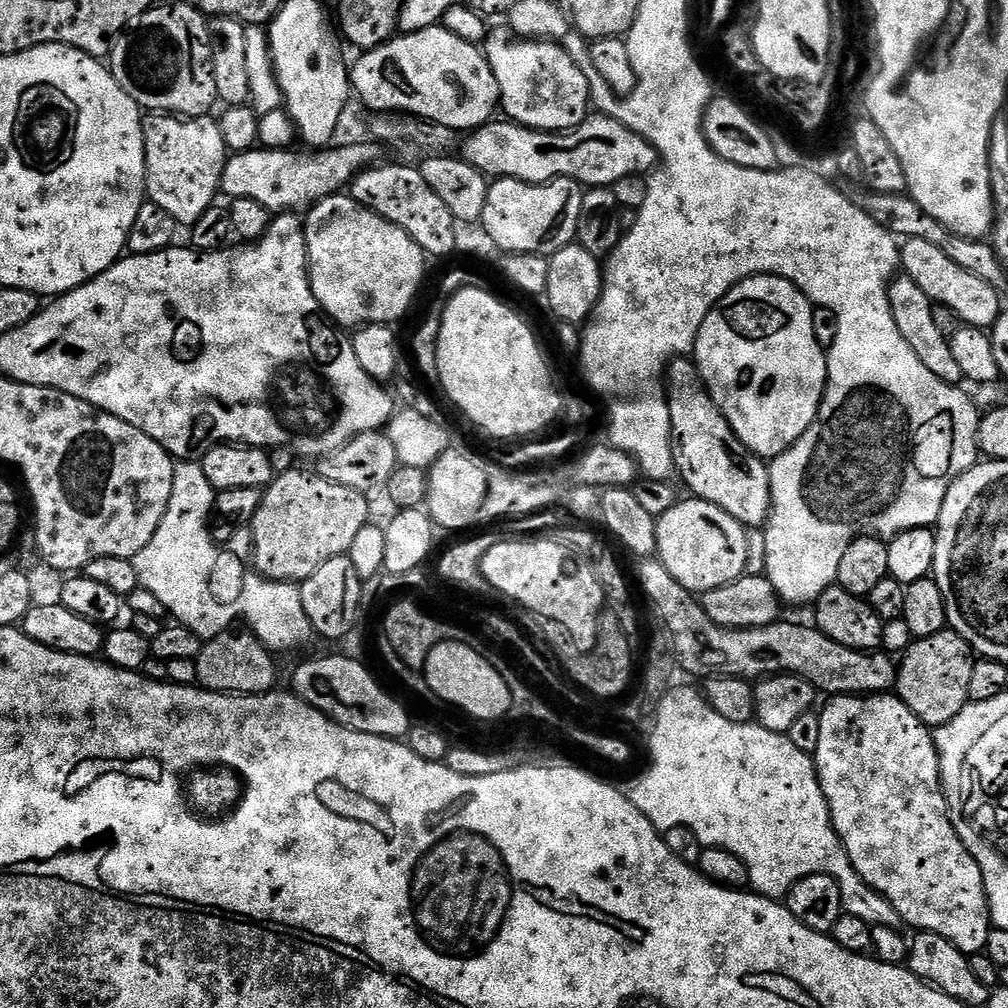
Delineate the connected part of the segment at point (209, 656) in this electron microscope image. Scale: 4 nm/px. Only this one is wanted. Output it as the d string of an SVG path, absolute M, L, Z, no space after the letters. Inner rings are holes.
M236 631L220 632L201 647L200 656L194 661L199 687L234 696L259 696L273 691L277 687L273 653L252 631Z

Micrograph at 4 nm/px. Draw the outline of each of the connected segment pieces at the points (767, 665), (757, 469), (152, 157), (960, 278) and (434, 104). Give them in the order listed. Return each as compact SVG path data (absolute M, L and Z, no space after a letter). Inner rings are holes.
M648 558L643 561L640 568L640 588L644 591L646 599L652 603L652 612L660 619L662 627L668 631L672 639L672 648L676 651L674 660L680 664L692 676L707 678L710 676L743 676L749 682L759 681L761 678L787 674L800 676L806 682L810 682L817 693L828 692L829 697L834 696L871 696L884 694L896 683L897 661L889 653L883 650L875 652L863 652L842 646L834 642L815 626L807 628L804 624L767 624L757 628L723 628L715 624L706 614L703 603L693 593L687 592L682 585L666 570L659 559Z
M677 358L669 364L666 391L672 427L672 463L678 476L684 479L685 486L692 491L689 493L697 500L705 500L726 510L726 514L730 514L749 530L755 530L756 527L759 529L767 524L768 511L772 508L769 465L761 457L754 455L734 434L734 430L713 402L712 395L705 388L704 380L691 359Z
M148 114L143 117L142 123L144 126L144 186L147 199L153 204L162 206L162 210L166 210L166 214L170 214L170 218L174 218L177 225L190 226L194 222L198 222L198 218L202 218L204 211L217 203L216 196L218 197L220 192L222 170L230 155L226 142L222 142L222 130L219 123L211 115L181 118L175 114Z
M921 240L903 241L900 262L903 275L914 278L914 282L918 282L918 287L931 298L933 304L950 306L950 310L954 310L956 317L967 327L988 330L1000 317L1001 293L996 292L994 286L982 282L982 278L974 278L970 270L962 270L958 262L950 262L950 258L946 258L938 246L930 246L930 242Z
M443 26L397 35L387 44L380 44L361 56L364 57L356 65L351 65L350 84L355 95L357 92L361 102L372 108L368 110L373 113L409 112L411 116L433 120L435 124L455 128L457 133L464 134L489 123L500 108L500 87L494 78L494 70L488 64L487 56L477 45L462 42L458 34L450 34L450 30Z

